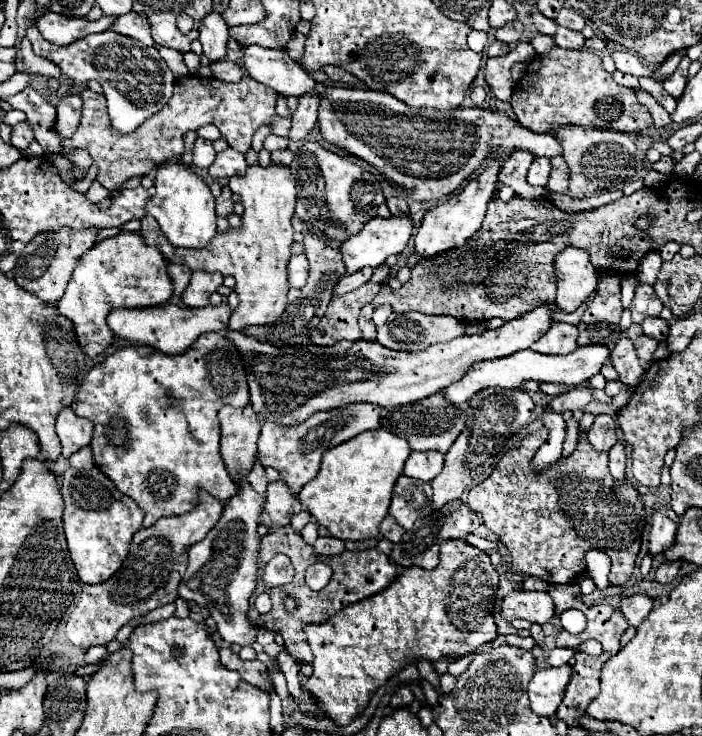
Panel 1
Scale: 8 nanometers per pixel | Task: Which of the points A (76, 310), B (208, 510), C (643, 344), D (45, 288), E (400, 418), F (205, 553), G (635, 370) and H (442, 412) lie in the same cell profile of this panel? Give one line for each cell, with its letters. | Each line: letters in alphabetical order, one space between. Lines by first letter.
A
B
C
D
E H
F
G

